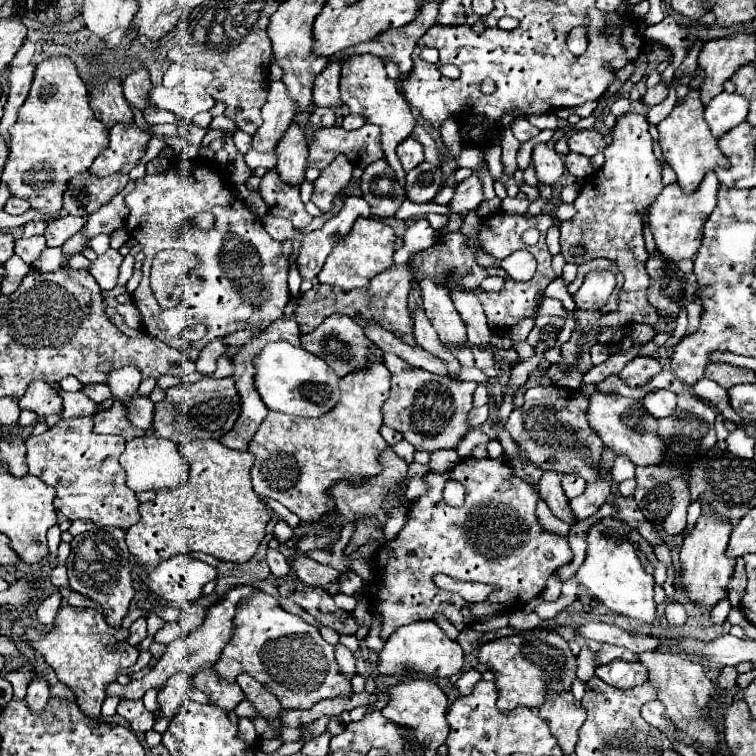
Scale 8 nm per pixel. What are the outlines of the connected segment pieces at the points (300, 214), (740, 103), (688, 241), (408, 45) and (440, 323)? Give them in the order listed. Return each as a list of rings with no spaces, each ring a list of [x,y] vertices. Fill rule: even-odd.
[[[270,169],[260,181],[260,197],[268,205],[268,213],[274,217],[288,217],[296,229],[306,227],[312,217],[306,213],[300,201],[300,189],[286,185],[274,169]]]
[[[720,93],[716,95],[704,113],[704,119],[716,139],[720,139],[724,133],[740,125],[748,115],[748,101],[738,93]]]
[[[708,173],[706,179],[702,181],[700,189],[690,195],[682,193],[678,183],[672,183],[668,187],[664,187],[662,193],[656,197],[656,201],[648,213],[648,225],[654,235],[656,249],[658,249],[658,253],[662,253],[662,257],[666,257],[666,261],[678,263],[682,259],[692,259],[696,255],[700,241],[702,241],[702,227],[716,207],[718,187],[720,187],[720,183],[716,179],[716,173]]]
[[[426,3],[410,25],[404,25],[400,29],[388,29],[374,41],[364,43],[362,47],[346,49],[342,53],[360,53],[362,51],[362,53],[372,53],[376,57],[392,59],[398,65],[400,73],[406,75],[412,69],[412,59],[410,59],[412,51],[414,51],[418,39],[436,23],[436,15],[438,15],[438,3]]]
[[[430,279],[420,281],[420,291],[424,299],[424,313],[434,325],[440,341],[444,345],[466,345],[466,325],[462,325],[462,319],[458,317],[458,311],[454,309],[454,303],[450,301],[450,295],[444,287],[436,285]]]

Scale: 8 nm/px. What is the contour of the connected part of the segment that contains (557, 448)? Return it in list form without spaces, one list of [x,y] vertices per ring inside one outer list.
[[[530,387],[524,393],[524,407],[514,409],[508,417],[506,429],[512,439],[528,453],[530,461],[546,471],[574,473],[584,477],[586,483],[594,483],[600,477],[602,461],[602,439],[596,437],[594,429],[586,421],[588,397],[570,389],[548,387]]]

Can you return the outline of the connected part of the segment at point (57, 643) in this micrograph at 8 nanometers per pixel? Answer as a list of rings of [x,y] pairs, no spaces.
[[[64,605],[58,609],[54,627],[50,627],[50,631],[42,633],[40,629],[44,627],[26,627],[28,643],[56,671],[58,679],[74,691],[80,711],[88,719],[92,719],[94,725],[98,725],[102,719],[100,707],[106,699],[106,685],[110,681],[116,681],[120,669],[132,667],[138,659],[138,649],[126,643],[126,637],[130,633],[126,629],[110,627],[104,615],[96,609],[82,609],[72,605]]]

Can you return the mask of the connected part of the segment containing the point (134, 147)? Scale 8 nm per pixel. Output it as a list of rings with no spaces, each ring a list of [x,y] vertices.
[[[114,125],[110,131],[110,145],[94,159],[88,173],[108,177],[122,171],[126,163],[136,163],[144,155],[148,141],[150,135],[138,127]]]

